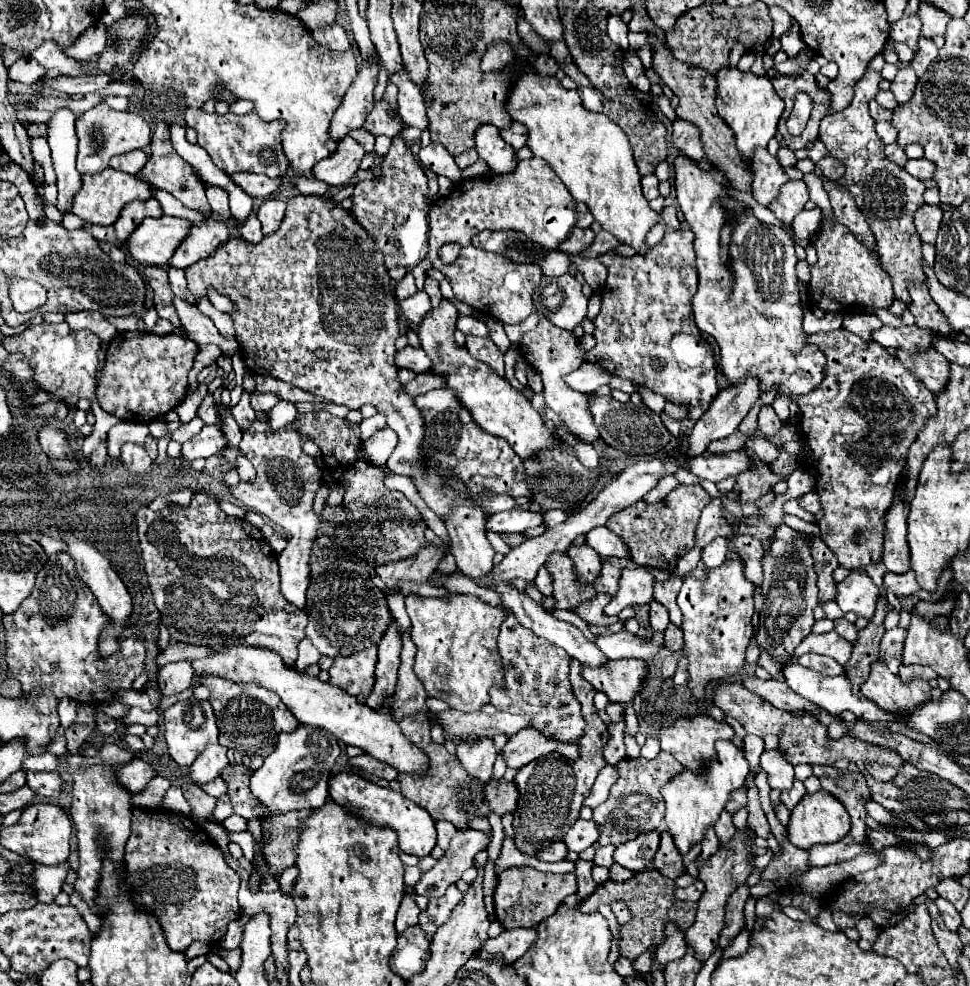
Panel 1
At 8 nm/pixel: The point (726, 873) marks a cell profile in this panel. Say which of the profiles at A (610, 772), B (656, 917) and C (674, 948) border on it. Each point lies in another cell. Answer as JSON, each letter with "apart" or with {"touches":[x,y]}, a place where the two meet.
{"A":"apart","B":{"touches":[694,919]},"C":{"touches":[685,939]}}

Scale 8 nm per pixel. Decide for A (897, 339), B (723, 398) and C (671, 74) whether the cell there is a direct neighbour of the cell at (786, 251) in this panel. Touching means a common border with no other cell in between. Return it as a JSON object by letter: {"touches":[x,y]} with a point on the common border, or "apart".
{"A":"apart","B":{"touches":[752,377]},"C":{"touches":[722,172]}}

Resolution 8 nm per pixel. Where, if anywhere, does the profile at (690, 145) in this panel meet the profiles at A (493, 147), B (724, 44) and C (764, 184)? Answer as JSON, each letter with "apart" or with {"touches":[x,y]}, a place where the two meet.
{"A":"apart","B":"apart","C":"apart"}

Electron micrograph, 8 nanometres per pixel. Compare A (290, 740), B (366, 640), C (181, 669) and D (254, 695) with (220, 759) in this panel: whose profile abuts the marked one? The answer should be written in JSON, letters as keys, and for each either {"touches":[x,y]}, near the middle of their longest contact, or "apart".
{"A":"apart","B":"apart","C":"apart","D":{"touches":[223,745]}}

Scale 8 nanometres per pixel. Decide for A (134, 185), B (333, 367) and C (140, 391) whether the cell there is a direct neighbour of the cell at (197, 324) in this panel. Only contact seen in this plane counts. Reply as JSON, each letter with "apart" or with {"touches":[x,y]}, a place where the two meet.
{"A":"apart","B":{"touches":[237,343]},"C":{"touches":[193,341]}}

